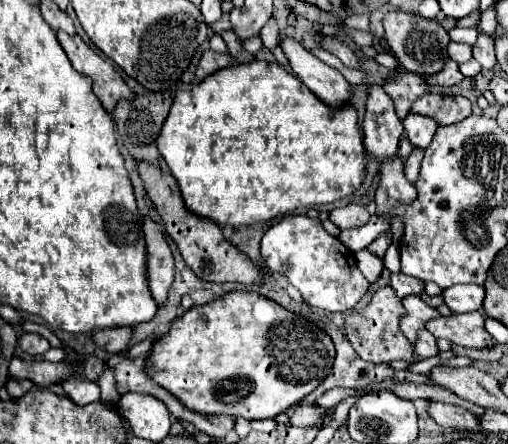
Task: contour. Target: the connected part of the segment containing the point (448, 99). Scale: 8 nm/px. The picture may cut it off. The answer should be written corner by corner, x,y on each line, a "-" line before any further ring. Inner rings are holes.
426,93
412,105
412,111
434,119
438,125
452,125
472,113
472,103
460,95

